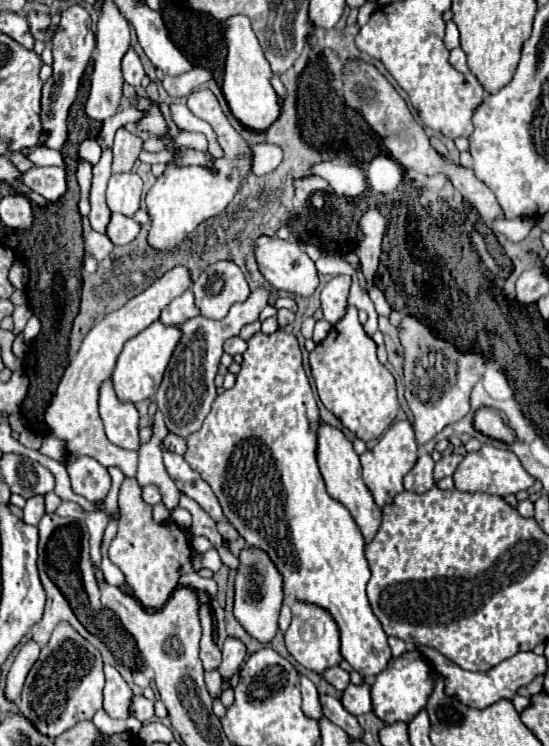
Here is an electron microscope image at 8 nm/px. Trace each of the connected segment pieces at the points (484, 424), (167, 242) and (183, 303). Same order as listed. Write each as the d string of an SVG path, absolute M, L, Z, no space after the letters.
M481 408L475 414L475 430L479 430L481 434L507 442L511 444L515 440L515 433L511 430L511 426L501 418L501 414L493 408Z
M209 90L193 92L187 98L187 106L195 116L207 120L213 126L213 130L217 132L217 140L225 152L225 158L215 160L217 172L203 170L199 166L177 168L175 164L169 164L167 170L157 178L153 188L147 192L145 204L147 204L149 218L151 218L151 230L147 236L147 244L153 250L159 250L165 254L177 252L177 244L181 244L187 238L187 234L195 230L203 220L221 214L225 206L231 202L231 198L235 196L235 192L239 190L239 182L245 180L247 174L251 172L251 152L247 148L247 142L227 122L213 92Z
M187 290L183 296L175 298L159 316L159 322L163 322L165 326L181 326L183 322L191 320L199 316L199 308L193 302L193 294L191 290Z

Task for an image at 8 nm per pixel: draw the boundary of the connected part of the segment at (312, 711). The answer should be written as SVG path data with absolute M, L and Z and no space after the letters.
M301 676L301 694L303 694L303 712L305 712L305 716L319 722L323 718L323 710L321 710L321 704L319 704L319 692L307 676Z

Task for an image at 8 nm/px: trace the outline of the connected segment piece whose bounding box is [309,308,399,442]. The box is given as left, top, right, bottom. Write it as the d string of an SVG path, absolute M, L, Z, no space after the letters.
M349 308L331 328L329 336L309 354L309 366L321 402L343 422L343 426L355 432L357 438L365 442L381 438L381 434L393 424L399 412L395 378L377 360L375 342L363 332L355 308Z

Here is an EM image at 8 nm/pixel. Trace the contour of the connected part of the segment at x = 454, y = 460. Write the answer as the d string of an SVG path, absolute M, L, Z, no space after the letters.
M451 452L451 454L443 454L441 460L435 464L435 480L441 480L445 476L453 476L457 464L463 460L461 454Z

